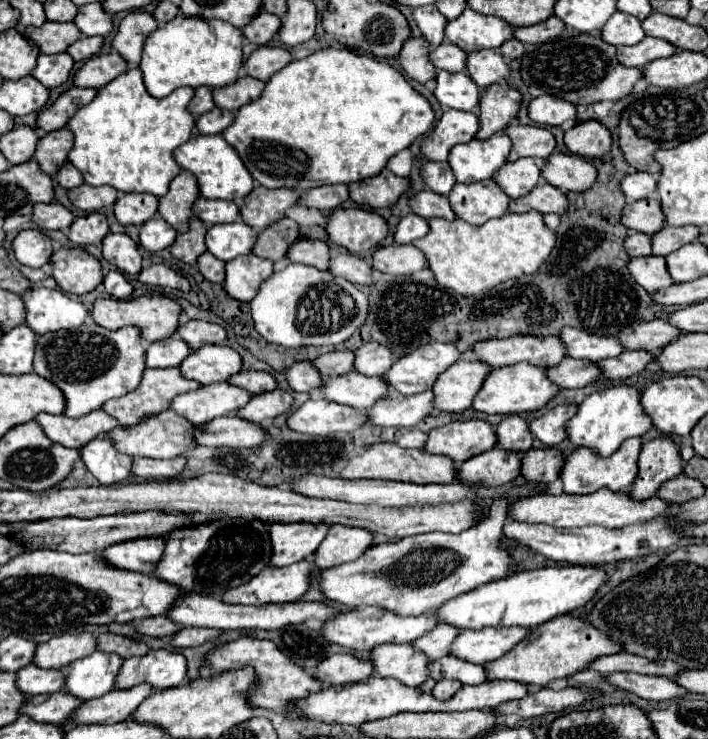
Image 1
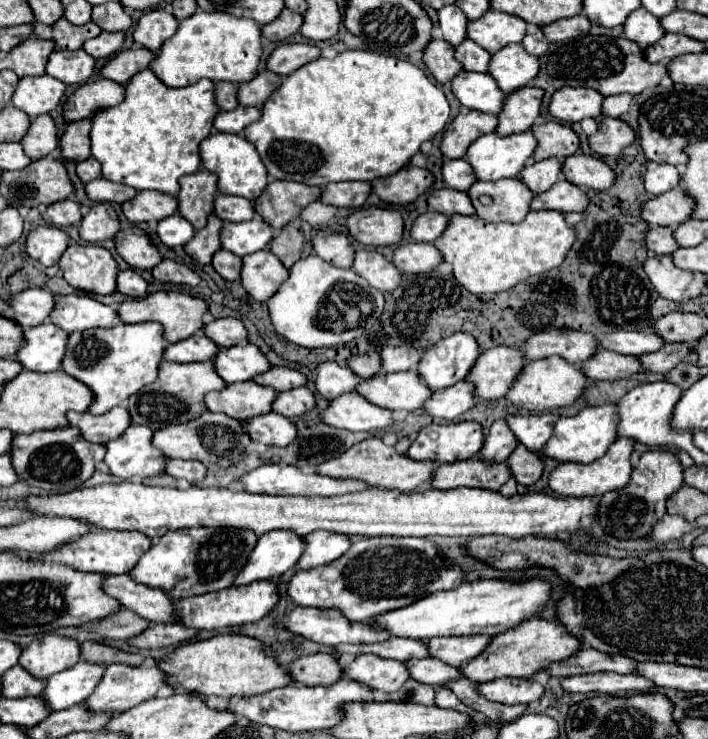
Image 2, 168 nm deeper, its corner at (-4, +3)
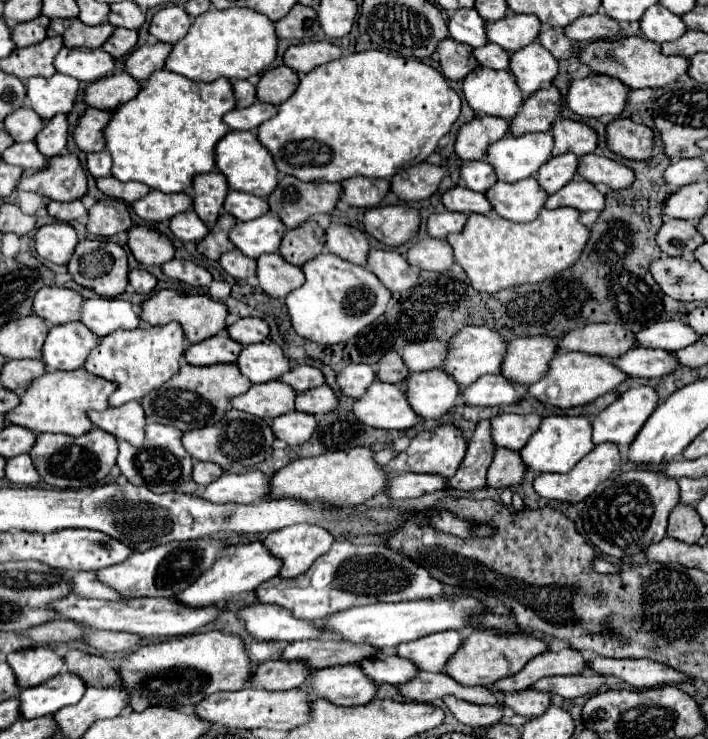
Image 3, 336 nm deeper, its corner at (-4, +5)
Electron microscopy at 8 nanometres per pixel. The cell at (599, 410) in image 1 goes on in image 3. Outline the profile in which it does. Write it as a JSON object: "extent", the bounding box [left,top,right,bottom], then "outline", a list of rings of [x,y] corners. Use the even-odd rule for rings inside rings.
{"extent":[521,416,593,472],"outline":[[[547,416],[541,420],[539,430],[521,448],[521,462],[529,472],[569,472],[583,456],[593,450],[591,444],[591,422],[585,416]]]}

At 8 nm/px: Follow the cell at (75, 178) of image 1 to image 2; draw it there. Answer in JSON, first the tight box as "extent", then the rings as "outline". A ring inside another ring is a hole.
{"extent":[77,158,101,184],"outline":[[[87,158],[87,160],[79,162],[79,164],[77,164],[77,176],[81,178],[83,184],[99,178],[99,176],[101,176],[101,166],[99,166],[99,162],[97,162],[95,158]]]}

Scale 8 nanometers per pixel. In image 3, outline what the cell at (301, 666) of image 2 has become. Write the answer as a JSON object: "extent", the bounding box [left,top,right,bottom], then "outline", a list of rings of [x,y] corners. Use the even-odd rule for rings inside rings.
{"extent":[247,660,311,692],"outline":[[[271,660],[251,670],[247,686],[263,688],[269,692],[293,690],[301,688],[303,680],[307,678],[307,672],[311,672],[311,668],[303,668],[303,664],[287,664],[285,660]]]}

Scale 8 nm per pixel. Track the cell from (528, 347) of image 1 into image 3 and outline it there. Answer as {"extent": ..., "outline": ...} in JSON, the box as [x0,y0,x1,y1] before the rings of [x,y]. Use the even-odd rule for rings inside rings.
{"extent":[559,322,635,358],"outline":[[[615,322],[587,324],[583,328],[571,330],[571,334],[559,340],[561,350],[591,352],[607,358],[619,358],[633,346],[635,346],[635,334],[627,330],[623,324]]]}

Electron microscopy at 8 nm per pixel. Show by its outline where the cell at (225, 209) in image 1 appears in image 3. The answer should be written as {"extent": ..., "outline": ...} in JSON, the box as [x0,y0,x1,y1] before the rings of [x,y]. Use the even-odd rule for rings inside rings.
{"extent":[225,190,269,220],"outline":[[[229,190],[225,200],[225,212],[235,216],[237,220],[255,220],[269,212],[269,204],[265,198],[257,198],[253,194],[243,194]]]}

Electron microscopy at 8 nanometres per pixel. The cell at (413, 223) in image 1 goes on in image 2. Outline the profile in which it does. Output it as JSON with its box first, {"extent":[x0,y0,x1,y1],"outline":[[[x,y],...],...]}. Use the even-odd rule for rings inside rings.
{"extent":[411,210,449,242],"outline":[[[427,210],[425,214],[417,216],[411,228],[411,238],[415,242],[435,242],[439,238],[439,234],[445,230],[449,218],[445,214]]]}

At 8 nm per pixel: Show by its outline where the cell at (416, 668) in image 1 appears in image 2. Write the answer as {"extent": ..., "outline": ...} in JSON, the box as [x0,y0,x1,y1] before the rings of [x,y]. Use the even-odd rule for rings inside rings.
{"extent":[343,654,411,692],"outline":[[[359,654],[349,666],[345,666],[343,674],[345,678],[371,686],[371,690],[383,692],[395,692],[411,678],[403,662],[387,660],[377,654]]]}

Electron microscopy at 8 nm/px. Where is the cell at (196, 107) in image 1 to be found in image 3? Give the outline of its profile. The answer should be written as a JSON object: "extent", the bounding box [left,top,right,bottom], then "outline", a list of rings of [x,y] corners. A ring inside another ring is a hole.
{"extent":[233,80,257,108],"outline":[[[235,80],[233,88],[235,88],[235,98],[237,98],[237,108],[247,108],[253,102],[257,102],[257,92],[255,92],[253,82],[249,82],[249,80]]]}

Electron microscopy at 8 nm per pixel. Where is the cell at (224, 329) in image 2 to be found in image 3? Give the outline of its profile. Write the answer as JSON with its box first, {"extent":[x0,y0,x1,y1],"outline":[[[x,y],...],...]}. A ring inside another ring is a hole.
{"extent":[227,318,269,346],"outline":[[[241,318],[239,322],[231,324],[227,332],[233,340],[239,340],[239,344],[243,346],[269,340],[269,324],[261,318]]]}

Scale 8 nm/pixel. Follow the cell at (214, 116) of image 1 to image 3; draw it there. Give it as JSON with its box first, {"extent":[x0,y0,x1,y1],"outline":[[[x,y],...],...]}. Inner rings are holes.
{"extent":[225,102,277,130],"outline":[[[255,102],[249,108],[237,108],[225,114],[225,124],[231,130],[255,130],[257,126],[261,126],[265,120],[273,118],[277,114],[277,106],[273,104],[265,104],[265,102]]]}

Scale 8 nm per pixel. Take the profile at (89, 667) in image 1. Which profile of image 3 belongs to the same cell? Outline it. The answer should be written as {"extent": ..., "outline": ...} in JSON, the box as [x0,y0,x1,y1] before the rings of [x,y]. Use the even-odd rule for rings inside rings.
{"extent":[19,672,85,720],"outline":[[[59,672],[55,678],[35,688],[21,690],[19,694],[21,718],[33,720],[33,718],[55,714],[63,706],[77,704],[83,692],[85,688],[79,676],[69,676],[69,672]]]}

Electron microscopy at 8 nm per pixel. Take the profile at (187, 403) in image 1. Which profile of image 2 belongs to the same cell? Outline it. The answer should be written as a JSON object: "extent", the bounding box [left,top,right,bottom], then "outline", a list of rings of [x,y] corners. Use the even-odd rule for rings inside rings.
{"extent":[205,380,275,420],"outline":[[[247,380],[227,384],[219,392],[209,392],[205,396],[205,406],[211,412],[221,412],[231,418],[245,420],[271,412],[271,402],[275,400],[275,396],[275,390],[259,386],[253,380]]]}

